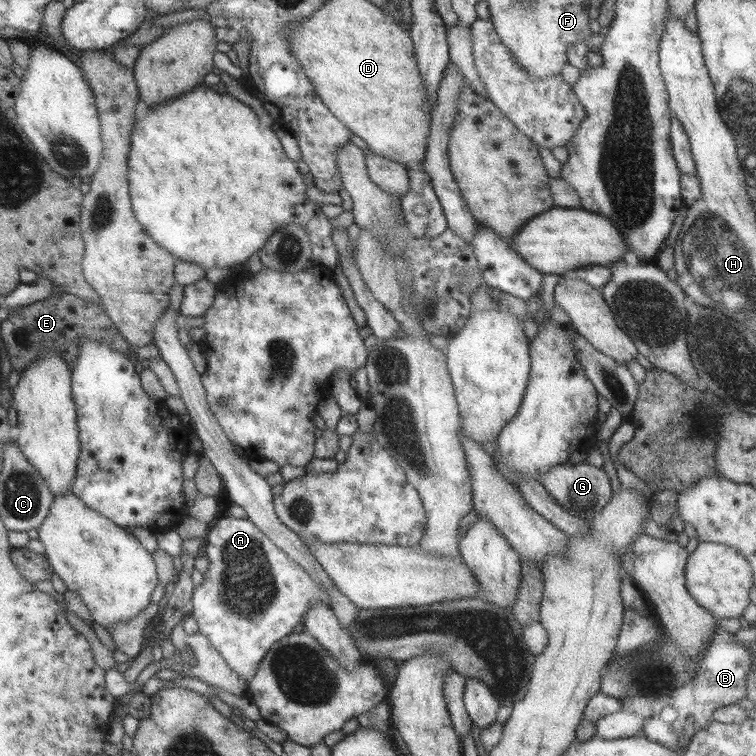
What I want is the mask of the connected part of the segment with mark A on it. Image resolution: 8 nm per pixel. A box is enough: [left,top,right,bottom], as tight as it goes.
[191,513,332,682]

